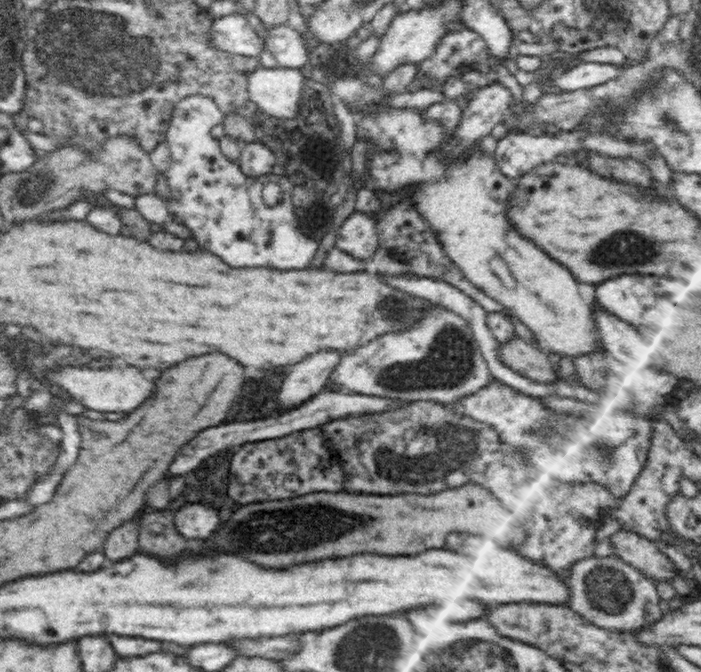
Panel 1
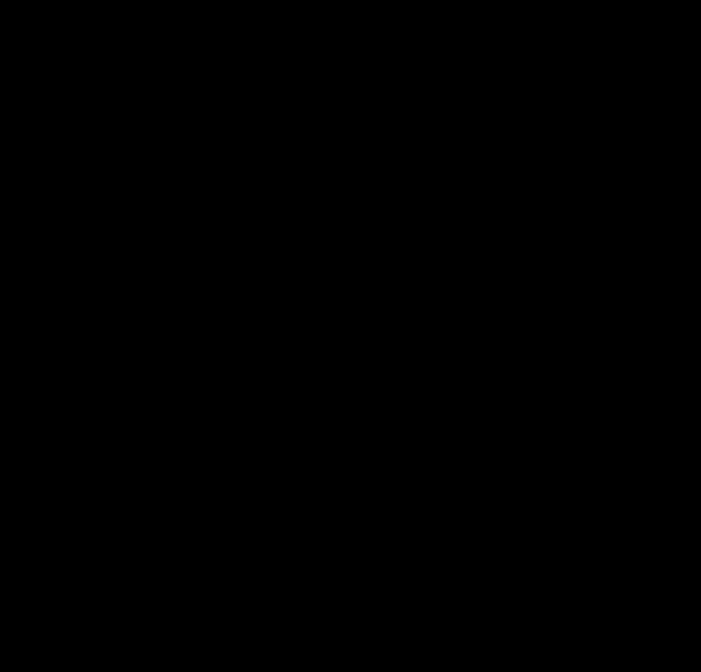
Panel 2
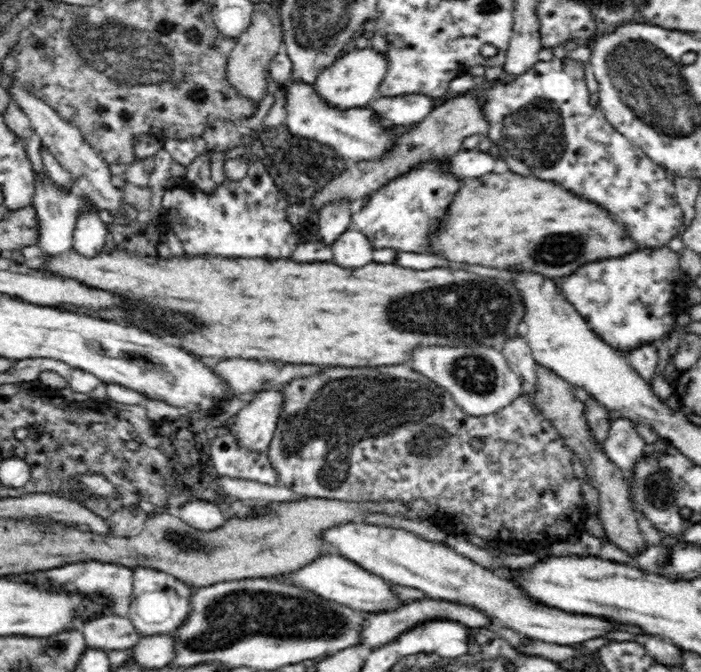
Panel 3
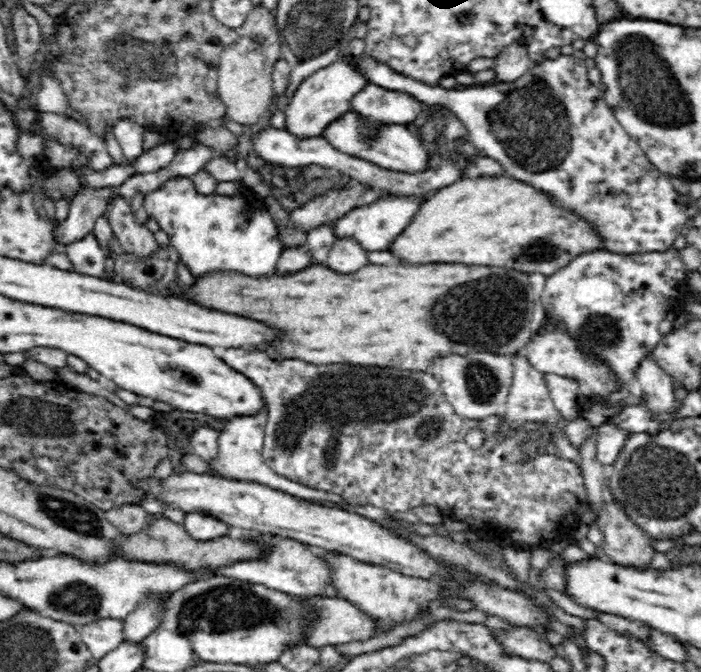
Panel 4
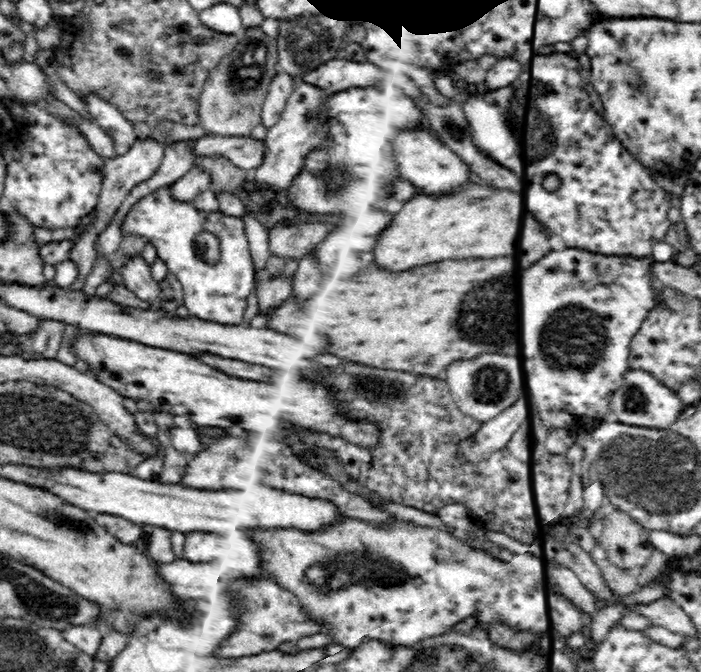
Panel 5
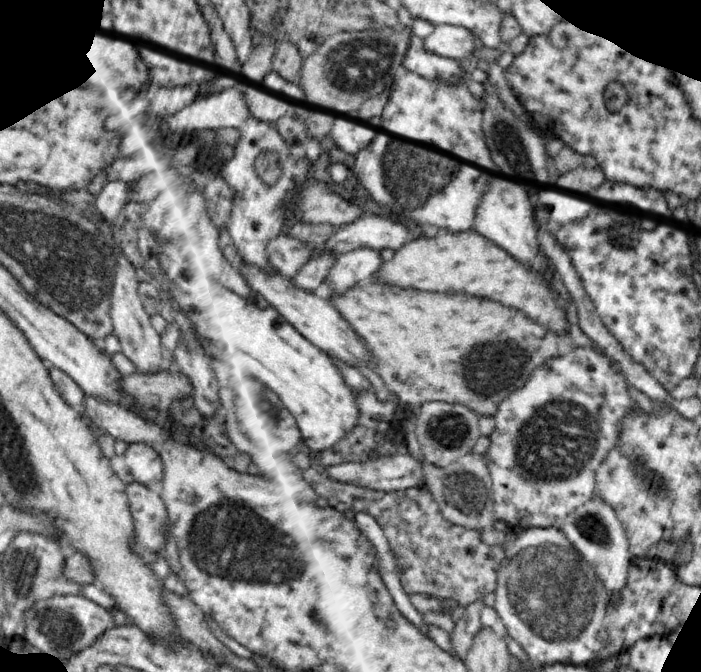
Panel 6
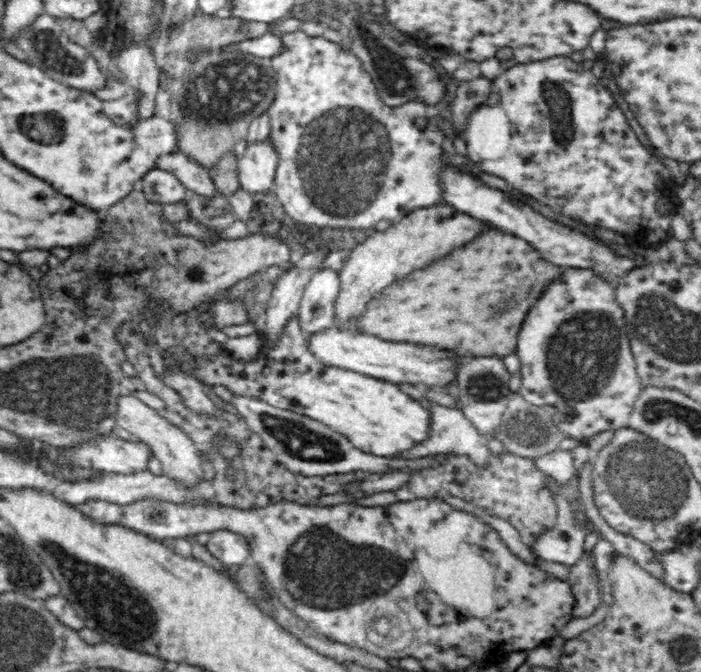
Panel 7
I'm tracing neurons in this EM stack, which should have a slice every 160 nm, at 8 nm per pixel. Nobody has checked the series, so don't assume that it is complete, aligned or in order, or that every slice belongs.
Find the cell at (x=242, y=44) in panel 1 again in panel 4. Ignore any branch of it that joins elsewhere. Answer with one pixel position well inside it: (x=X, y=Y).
(x=233, y=7)

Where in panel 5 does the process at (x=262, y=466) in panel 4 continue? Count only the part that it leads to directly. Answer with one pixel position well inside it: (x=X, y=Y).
(x=227, y=465)

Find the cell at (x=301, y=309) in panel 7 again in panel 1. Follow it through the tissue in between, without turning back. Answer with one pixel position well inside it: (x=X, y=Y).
(x=358, y=234)

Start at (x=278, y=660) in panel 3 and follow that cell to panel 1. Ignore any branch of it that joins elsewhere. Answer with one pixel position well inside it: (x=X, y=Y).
(x=361, y=655)

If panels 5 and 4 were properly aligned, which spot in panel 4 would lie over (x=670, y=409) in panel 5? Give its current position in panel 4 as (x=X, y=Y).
(x=687, y=410)

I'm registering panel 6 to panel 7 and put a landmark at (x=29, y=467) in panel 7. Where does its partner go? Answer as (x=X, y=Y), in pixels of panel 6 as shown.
(x=9, y=307)

